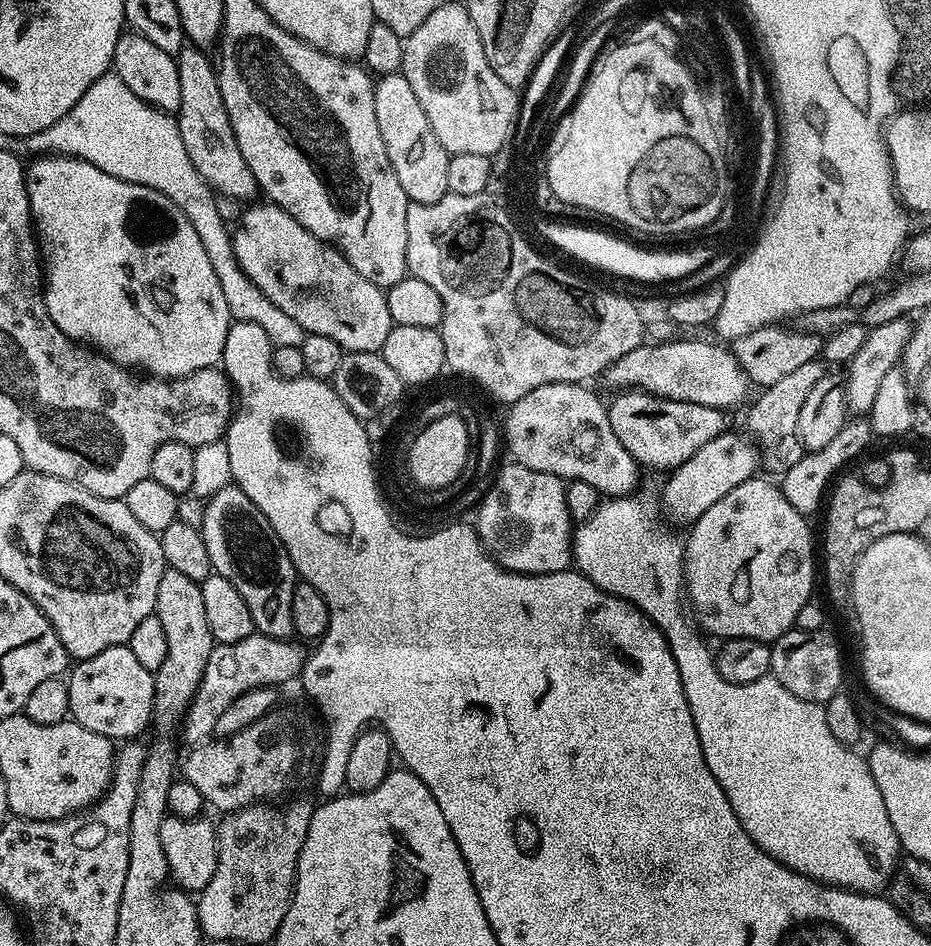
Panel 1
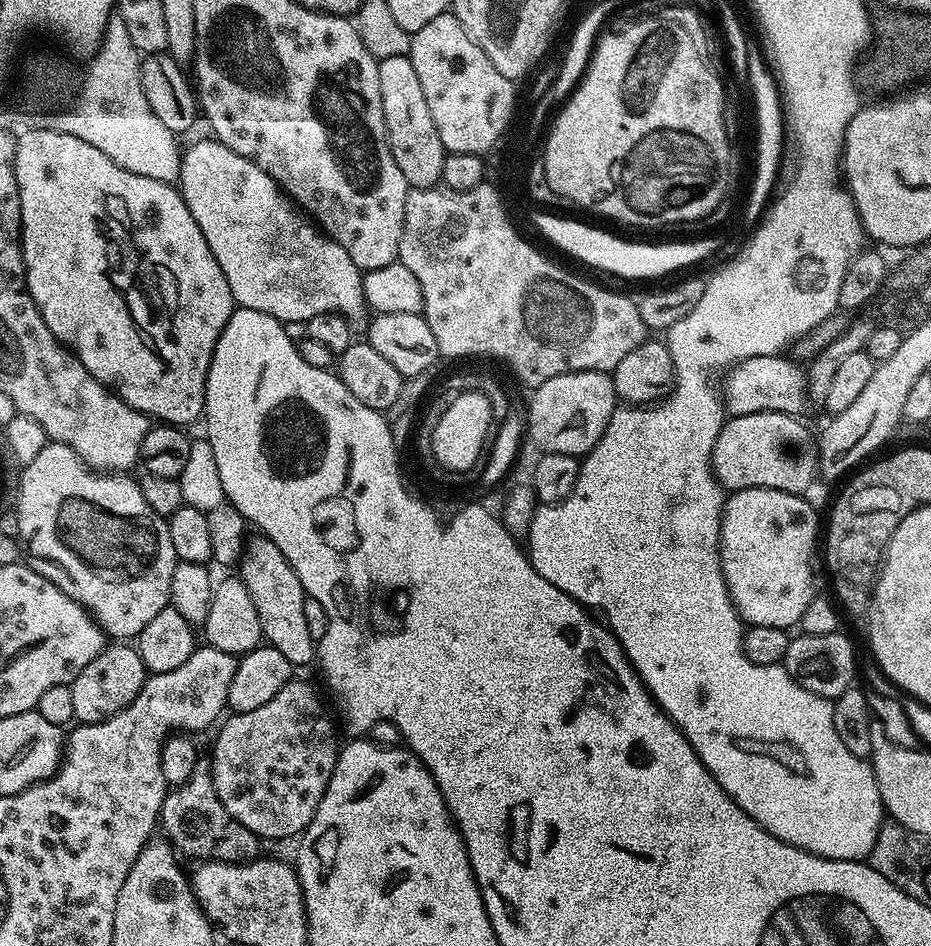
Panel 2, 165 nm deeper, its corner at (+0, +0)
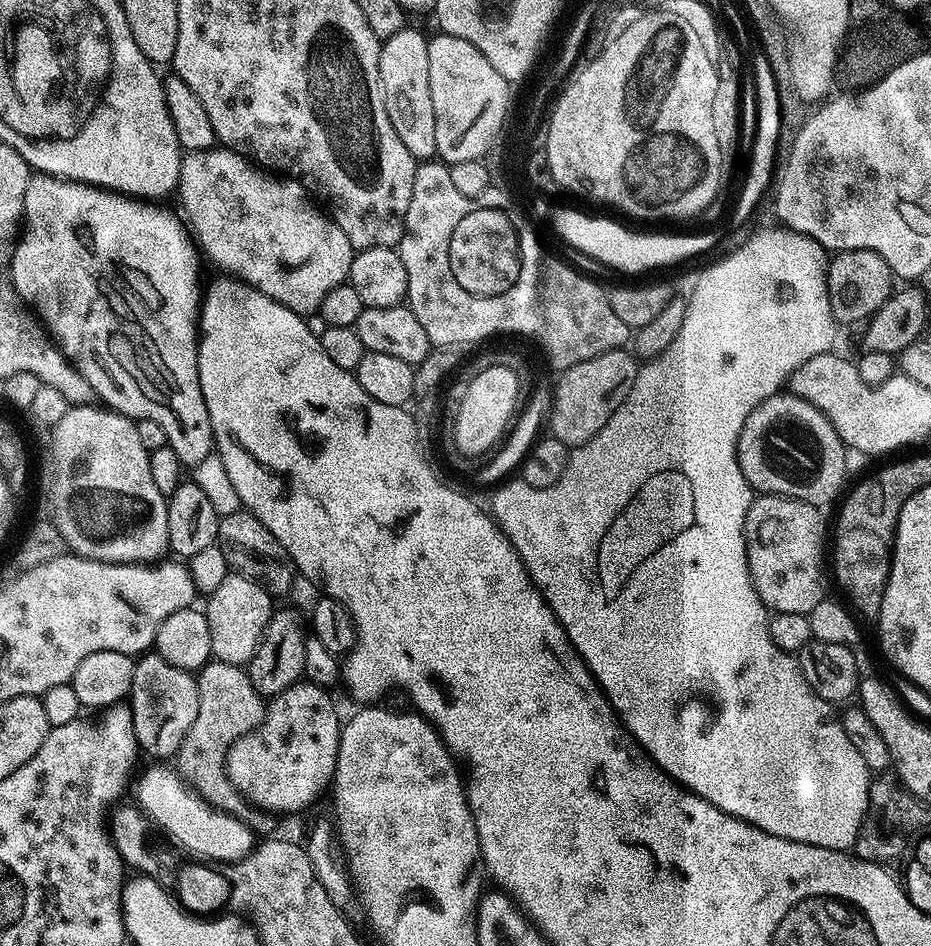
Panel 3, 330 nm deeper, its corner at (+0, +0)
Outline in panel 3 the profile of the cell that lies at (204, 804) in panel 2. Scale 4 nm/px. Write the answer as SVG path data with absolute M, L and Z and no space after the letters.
M209 662L199 669L196 676L198 686L198 718L186 734L180 751L174 757L174 768L182 777L184 784L201 801L225 817L234 818L248 831L260 838L273 835L277 817L271 812L262 812L252 807L244 797L234 790L224 763L230 746L247 732L254 732L263 723L266 715L266 700L254 690L247 671L238 664Z

